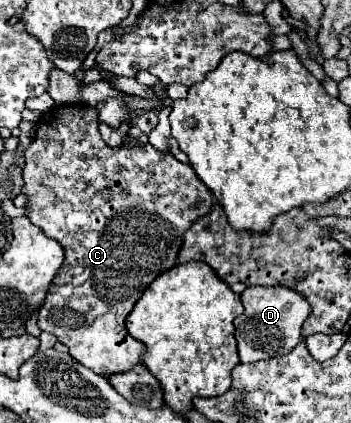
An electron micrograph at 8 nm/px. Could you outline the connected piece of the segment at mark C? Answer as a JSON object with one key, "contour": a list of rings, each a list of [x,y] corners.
{"contour":[[[55,106],[45,112],[37,122],[35,140],[25,150],[23,194],[27,196],[25,208],[29,220],[65,250],[65,264],[39,310],[37,326],[57,336],[79,364],[109,378],[115,372],[125,372],[141,364],[145,346],[129,336],[125,318],[143,290],[157,276],[177,266],[185,230],[197,218],[209,214],[215,200],[189,164],[179,162],[173,154],[161,152],[151,144],[141,146],[141,142],[129,142],[119,148],[109,148],[97,126],[97,110],[91,106]]]}

